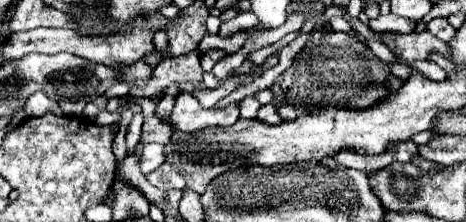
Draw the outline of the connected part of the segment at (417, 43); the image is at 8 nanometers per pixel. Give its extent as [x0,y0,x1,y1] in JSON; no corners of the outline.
[394,30,450,61]

